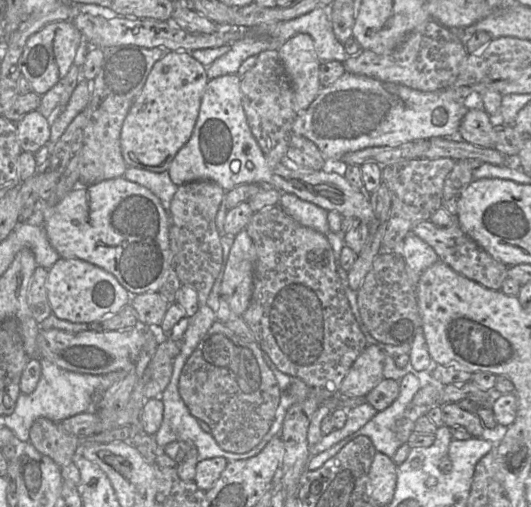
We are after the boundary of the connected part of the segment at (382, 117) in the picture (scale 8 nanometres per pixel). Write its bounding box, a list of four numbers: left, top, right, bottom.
[297,72,469,161]

